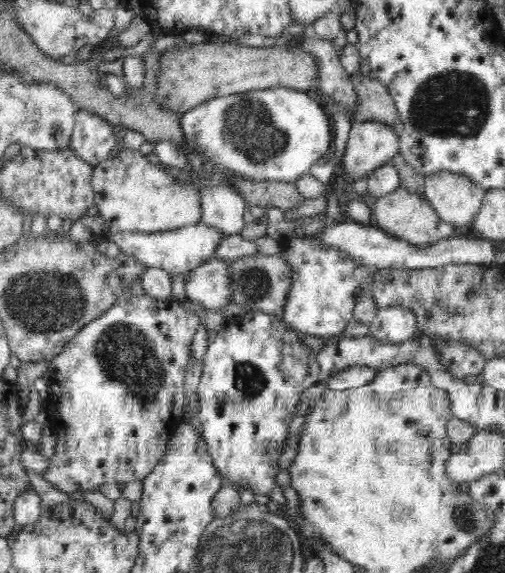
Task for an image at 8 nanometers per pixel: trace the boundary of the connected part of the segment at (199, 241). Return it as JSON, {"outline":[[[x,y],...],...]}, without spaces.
{"outline":[[[201,221],[175,230],[159,233],[140,233],[131,231],[109,232],[103,237],[107,242],[111,240],[120,252],[134,256],[146,268],[159,267],[174,275],[187,275],[190,270],[197,268],[207,260],[213,258],[217,245],[225,238],[217,228],[207,226]]]}

